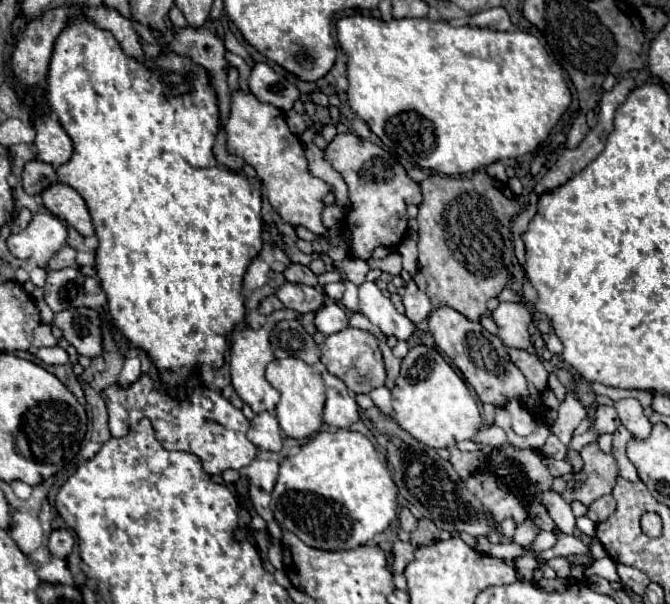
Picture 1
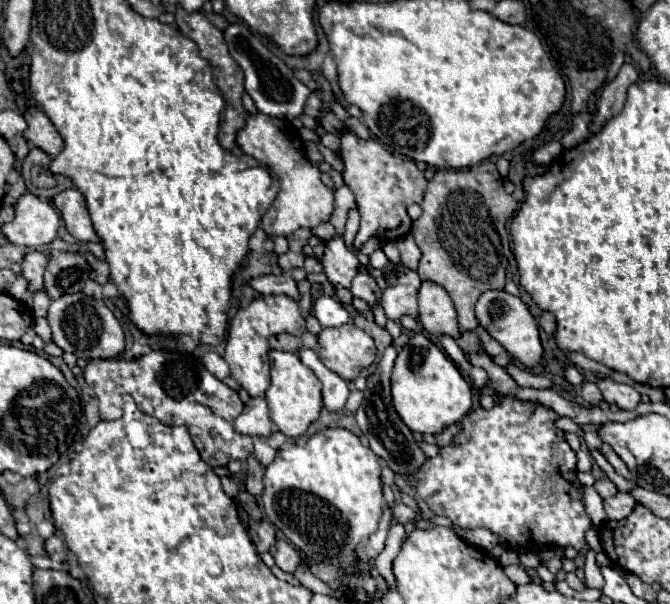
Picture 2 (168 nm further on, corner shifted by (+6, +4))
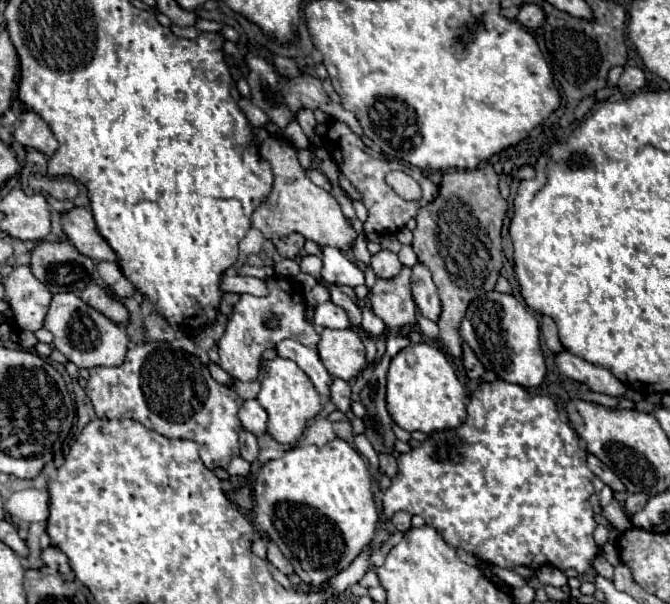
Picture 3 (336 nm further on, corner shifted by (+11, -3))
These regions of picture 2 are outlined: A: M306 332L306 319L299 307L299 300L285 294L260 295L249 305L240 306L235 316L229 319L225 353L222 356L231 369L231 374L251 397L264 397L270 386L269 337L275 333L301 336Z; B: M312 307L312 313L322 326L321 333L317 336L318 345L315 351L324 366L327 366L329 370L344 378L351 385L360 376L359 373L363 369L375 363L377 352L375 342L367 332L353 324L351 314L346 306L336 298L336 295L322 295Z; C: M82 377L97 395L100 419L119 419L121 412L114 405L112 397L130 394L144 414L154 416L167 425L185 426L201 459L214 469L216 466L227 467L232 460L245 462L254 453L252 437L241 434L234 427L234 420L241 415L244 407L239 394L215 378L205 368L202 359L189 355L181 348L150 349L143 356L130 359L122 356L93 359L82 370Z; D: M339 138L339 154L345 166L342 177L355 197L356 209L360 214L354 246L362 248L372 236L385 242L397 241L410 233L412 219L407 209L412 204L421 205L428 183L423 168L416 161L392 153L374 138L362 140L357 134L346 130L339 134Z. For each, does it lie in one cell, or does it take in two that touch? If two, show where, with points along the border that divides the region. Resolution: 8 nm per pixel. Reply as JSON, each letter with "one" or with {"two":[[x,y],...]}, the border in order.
{"A":"one","B":{"two":[[351,321],[349,320],[337,326],[322,327]]},"C":"one","D":"one"}

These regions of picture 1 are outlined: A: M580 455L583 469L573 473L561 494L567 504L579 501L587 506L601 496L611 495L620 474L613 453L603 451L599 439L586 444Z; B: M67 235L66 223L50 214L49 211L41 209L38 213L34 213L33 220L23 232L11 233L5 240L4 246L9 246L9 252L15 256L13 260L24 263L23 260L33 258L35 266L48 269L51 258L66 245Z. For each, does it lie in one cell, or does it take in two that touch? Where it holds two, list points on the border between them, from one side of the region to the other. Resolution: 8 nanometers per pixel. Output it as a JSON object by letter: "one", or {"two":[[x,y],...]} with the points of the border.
{"A":"one","B":"one"}

